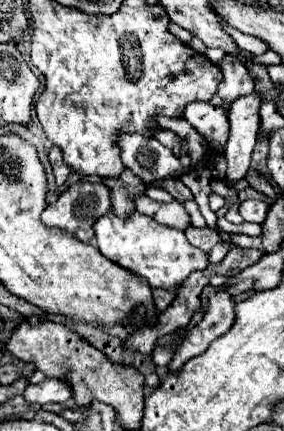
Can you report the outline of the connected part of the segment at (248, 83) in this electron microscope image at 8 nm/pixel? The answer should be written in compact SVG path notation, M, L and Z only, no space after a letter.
M225 55L219 61L219 69L223 71L223 81L217 89L217 95L223 99L221 107L229 111L229 105L243 95L253 93L253 77L249 75L247 67L233 55Z

